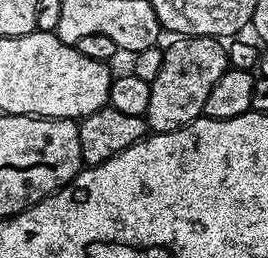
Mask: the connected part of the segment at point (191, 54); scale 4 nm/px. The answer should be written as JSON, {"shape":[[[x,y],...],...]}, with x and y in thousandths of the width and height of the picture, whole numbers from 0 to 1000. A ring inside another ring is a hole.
{"shape":[[[672,140],[642,159],[638,174],[608,186],[601,271],[586,271],[586,302],[563,310],[541,461],[567,516],[675,504],[746,461],[765,380],[780,380],[780,349],[795,349],[810,302],[825,302],[825,287],[840,287],[854,260],[828,151],[795,140]]]}

